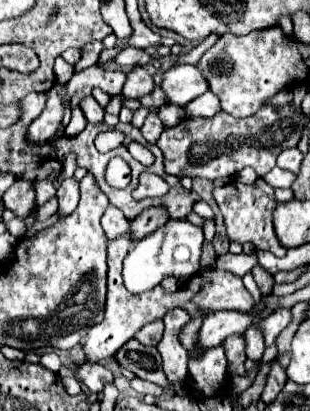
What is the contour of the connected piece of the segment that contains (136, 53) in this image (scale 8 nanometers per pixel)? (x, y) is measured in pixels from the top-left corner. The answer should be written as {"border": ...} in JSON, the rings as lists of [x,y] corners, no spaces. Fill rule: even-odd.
{"border":[[[125,48],[123,52],[119,52],[115,56],[115,62],[119,66],[127,66],[127,68],[135,68],[135,66],[145,66],[150,64],[155,68],[160,68],[158,59],[152,58],[145,50],[135,50],[135,48]]]}

